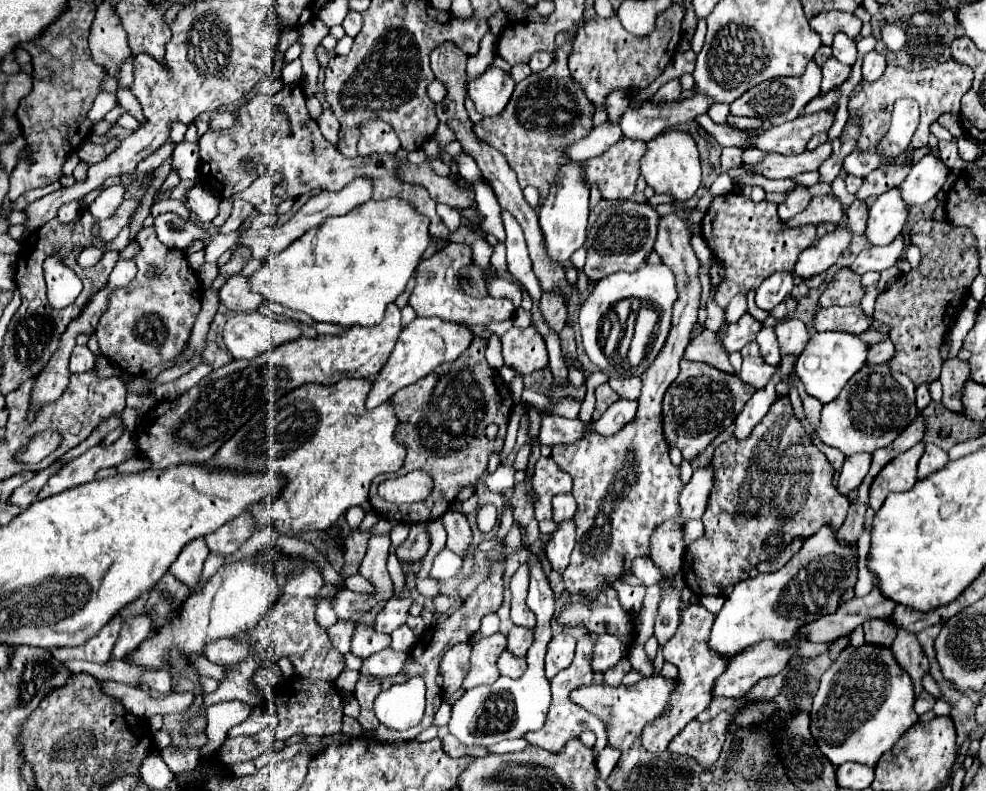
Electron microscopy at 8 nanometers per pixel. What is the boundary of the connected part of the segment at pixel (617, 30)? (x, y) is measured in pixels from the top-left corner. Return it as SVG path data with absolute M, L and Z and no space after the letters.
M672 3L656 17L656 29L646 37L636 37L628 33L622 27L618 15L612 15L608 19L594 17L578 27L578 33L574 37L574 51L570 55L570 71L572 77L578 83L582 83L594 107L606 109L606 97L612 91L616 89L630 91L632 87L648 87L664 71L682 39L680 23L684 15L686 15L684 5Z

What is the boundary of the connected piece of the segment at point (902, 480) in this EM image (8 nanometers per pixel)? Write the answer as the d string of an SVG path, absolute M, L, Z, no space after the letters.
M918 443L916 447L900 455L900 459L888 463L888 467L880 471L880 475L876 475L870 491L870 507L874 511L882 507L888 493L912 489L912 485L916 483L916 467L922 453L924 453L924 443Z

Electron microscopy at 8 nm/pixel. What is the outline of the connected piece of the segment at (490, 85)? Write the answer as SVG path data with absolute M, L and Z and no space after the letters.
M488 67L488 71L480 75L480 79L474 79L468 85L468 97L474 101L478 113L482 113L484 117L494 117L504 111L514 85L516 83L510 73L498 67Z

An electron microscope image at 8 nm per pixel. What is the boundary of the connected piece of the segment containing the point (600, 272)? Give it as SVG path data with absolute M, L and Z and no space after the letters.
M622 201L608 205L596 219L596 223L588 229L586 237L586 265L584 273L590 281L598 281L610 273L616 271L634 271L636 267L642 267L646 263L648 253L654 247L656 241L656 227L658 227L660 215L654 211L654 207L646 203L634 203L634 201Z

